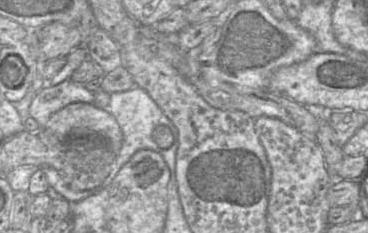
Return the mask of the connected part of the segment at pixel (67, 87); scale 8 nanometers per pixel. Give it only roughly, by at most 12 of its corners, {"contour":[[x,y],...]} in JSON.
{"contour":[[67,79],[45,84],[29,114],[44,130],[54,113],[71,103],[93,103],[95,92]]}

